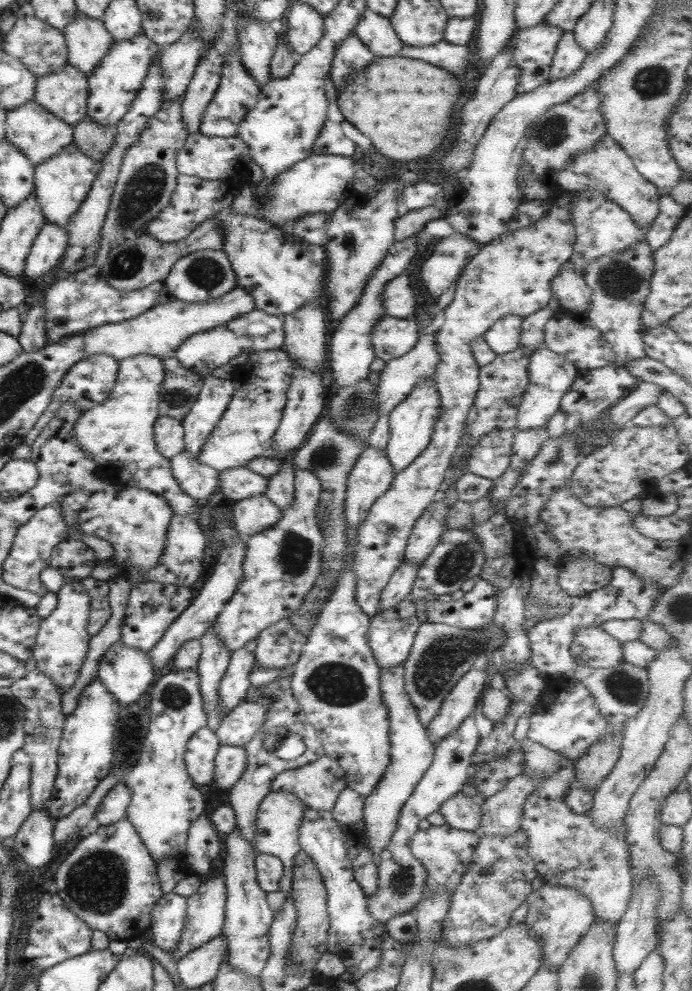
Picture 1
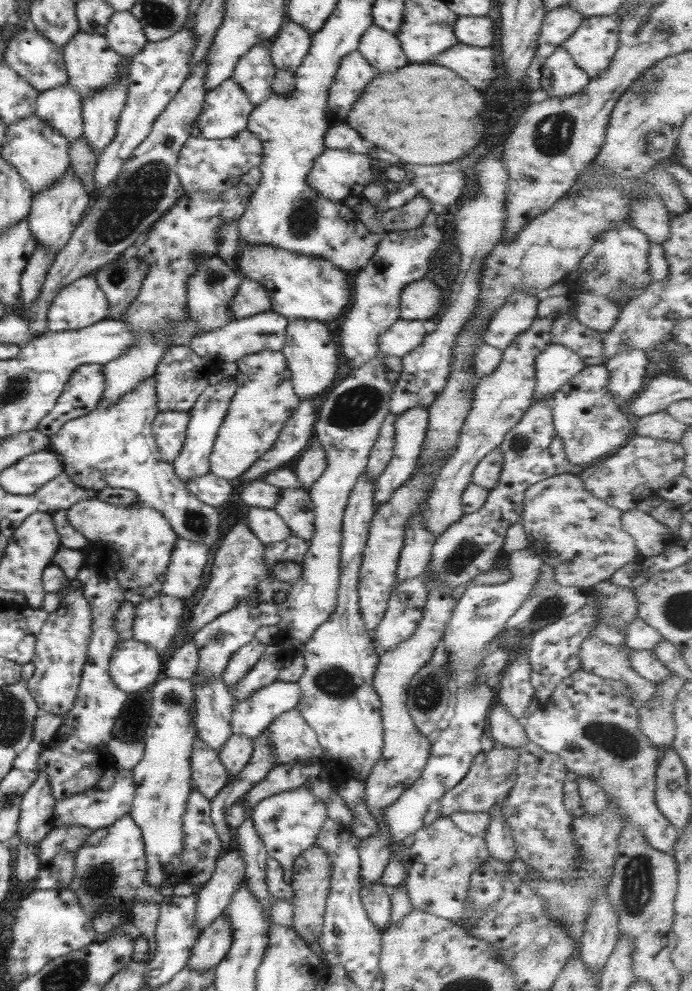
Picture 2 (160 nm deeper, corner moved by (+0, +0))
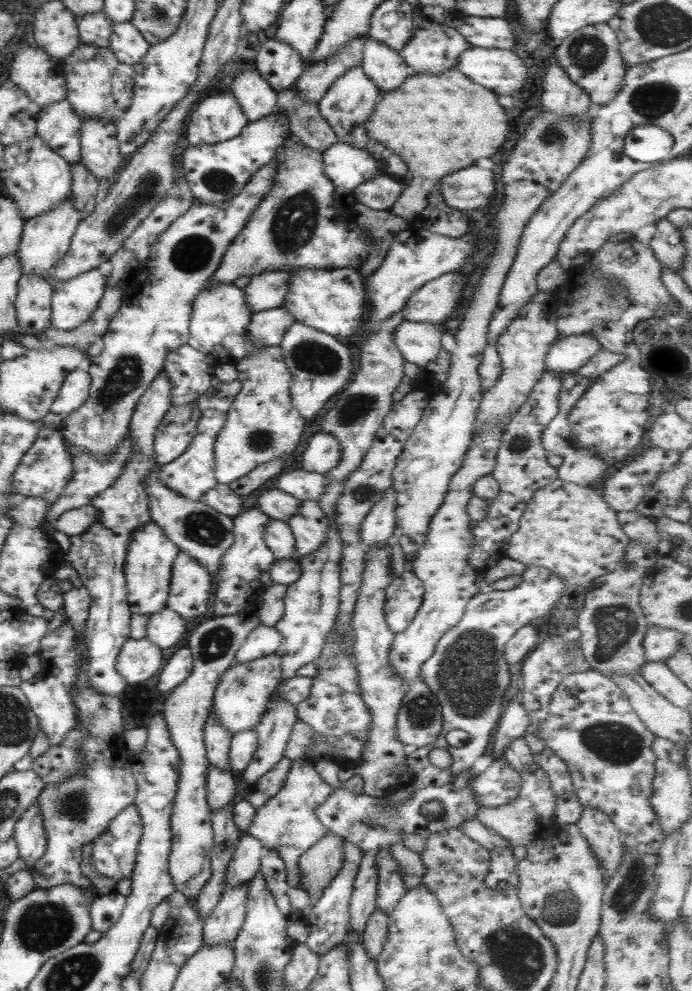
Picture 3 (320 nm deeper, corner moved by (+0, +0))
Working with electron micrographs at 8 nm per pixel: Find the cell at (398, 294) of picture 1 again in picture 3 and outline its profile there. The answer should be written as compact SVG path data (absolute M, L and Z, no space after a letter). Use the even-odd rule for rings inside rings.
M459 271L440 274L438 278L422 284L407 298L400 311L401 318L441 326L456 313L466 286L467 276Z

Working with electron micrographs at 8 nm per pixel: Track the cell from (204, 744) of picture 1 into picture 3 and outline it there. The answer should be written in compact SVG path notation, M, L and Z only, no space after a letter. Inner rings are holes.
M207 764L205 769L205 798L211 812L215 812L223 807L227 807L235 795L240 795L237 791L235 779L230 771L219 771L211 764Z

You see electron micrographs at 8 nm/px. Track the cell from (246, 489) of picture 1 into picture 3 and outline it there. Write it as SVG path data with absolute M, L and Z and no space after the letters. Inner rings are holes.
M275 487L259 493L255 508L259 509L267 518L287 522L297 512L299 505L300 500Z

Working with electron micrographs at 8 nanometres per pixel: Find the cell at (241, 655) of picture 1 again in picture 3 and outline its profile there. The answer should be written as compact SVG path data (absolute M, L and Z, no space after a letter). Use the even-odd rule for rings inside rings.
M257 625L245 637L234 654L233 663L244 663L274 653L282 643L283 637L273 627Z

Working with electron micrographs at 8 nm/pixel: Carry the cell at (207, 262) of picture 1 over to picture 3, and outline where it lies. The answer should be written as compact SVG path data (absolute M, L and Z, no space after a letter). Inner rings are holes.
M209 278L205 287L191 302L186 346L205 354L209 361L230 364L245 359L245 356L259 351L259 344L247 340L246 330L252 312L247 310L241 289L232 283L215 283Z

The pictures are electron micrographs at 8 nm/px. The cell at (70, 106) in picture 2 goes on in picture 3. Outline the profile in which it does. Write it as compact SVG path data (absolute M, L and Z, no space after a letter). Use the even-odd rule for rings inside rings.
M62 98L36 114L36 135L67 164L80 162L80 118Z

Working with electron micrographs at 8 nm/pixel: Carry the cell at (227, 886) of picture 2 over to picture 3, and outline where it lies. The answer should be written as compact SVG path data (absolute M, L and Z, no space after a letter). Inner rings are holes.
M249 834L238 839L224 876L224 889L245 885L260 869L262 845Z

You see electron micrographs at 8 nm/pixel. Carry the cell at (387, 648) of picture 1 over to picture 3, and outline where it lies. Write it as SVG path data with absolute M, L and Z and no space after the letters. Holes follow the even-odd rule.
M403 571L385 589L384 621L393 633L405 630L422 601L422 582L410 571Z

